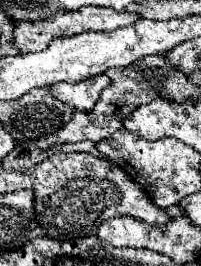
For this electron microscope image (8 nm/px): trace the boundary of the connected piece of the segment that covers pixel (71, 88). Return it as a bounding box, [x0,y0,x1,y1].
[52,73,110,111]

